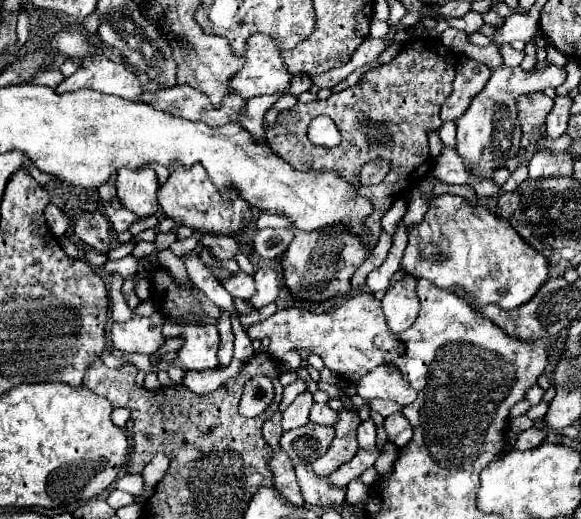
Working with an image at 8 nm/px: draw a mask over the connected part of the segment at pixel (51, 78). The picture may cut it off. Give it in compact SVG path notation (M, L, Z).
M51 69L51 71L43 71L43 73L39 73L39 75L35 75L33 77L33 81L31 83L41 83L41 85L51 85L51 89L55 89L61 81L63 81L65 77L61 75L61 71L59 69Z

